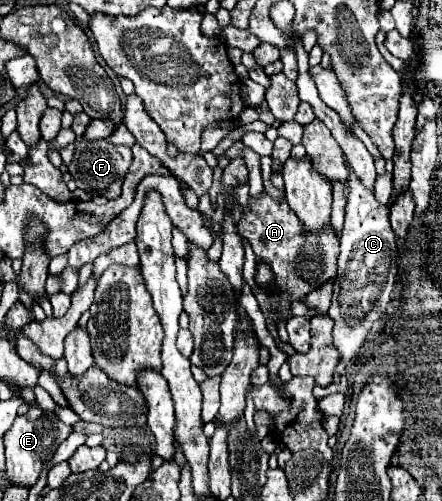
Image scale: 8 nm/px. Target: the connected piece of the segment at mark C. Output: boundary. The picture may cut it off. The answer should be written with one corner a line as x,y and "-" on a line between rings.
349,168
347,176
347,206
345,226
341,232
341,254
339,270
333,280
333,300
329,316
335,320
333,344
339,348
341,364
335,372
335,382
341,380
341,372
349,358
355,358
363,346
367,334
375,322
386,313
391,302
391,292
397,280
397,242
389,224
389,208
379,204
371,188
365,188
355,172

